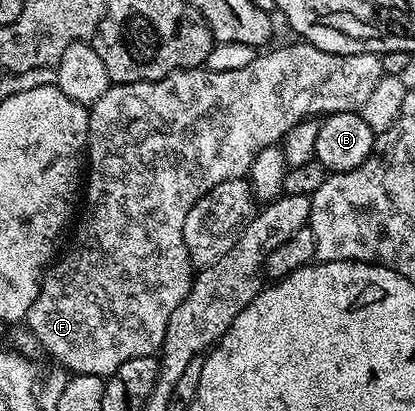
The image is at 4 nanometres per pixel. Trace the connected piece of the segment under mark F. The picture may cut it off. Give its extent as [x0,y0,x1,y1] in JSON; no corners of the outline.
[26,41,385,377]

